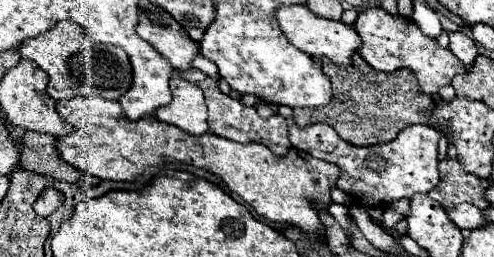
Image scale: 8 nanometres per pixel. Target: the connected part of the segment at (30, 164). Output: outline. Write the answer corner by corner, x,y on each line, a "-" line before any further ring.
26,132
22,136
22,146
20,146
20,166
26,170
34,170
42,176
52,176
54,180
66,180
66,182
74,182
80,174
80,170
74,170
74,166
70,166
68,162
60,160
60,152
56,150
56,136
52,134
42,134
42,132

